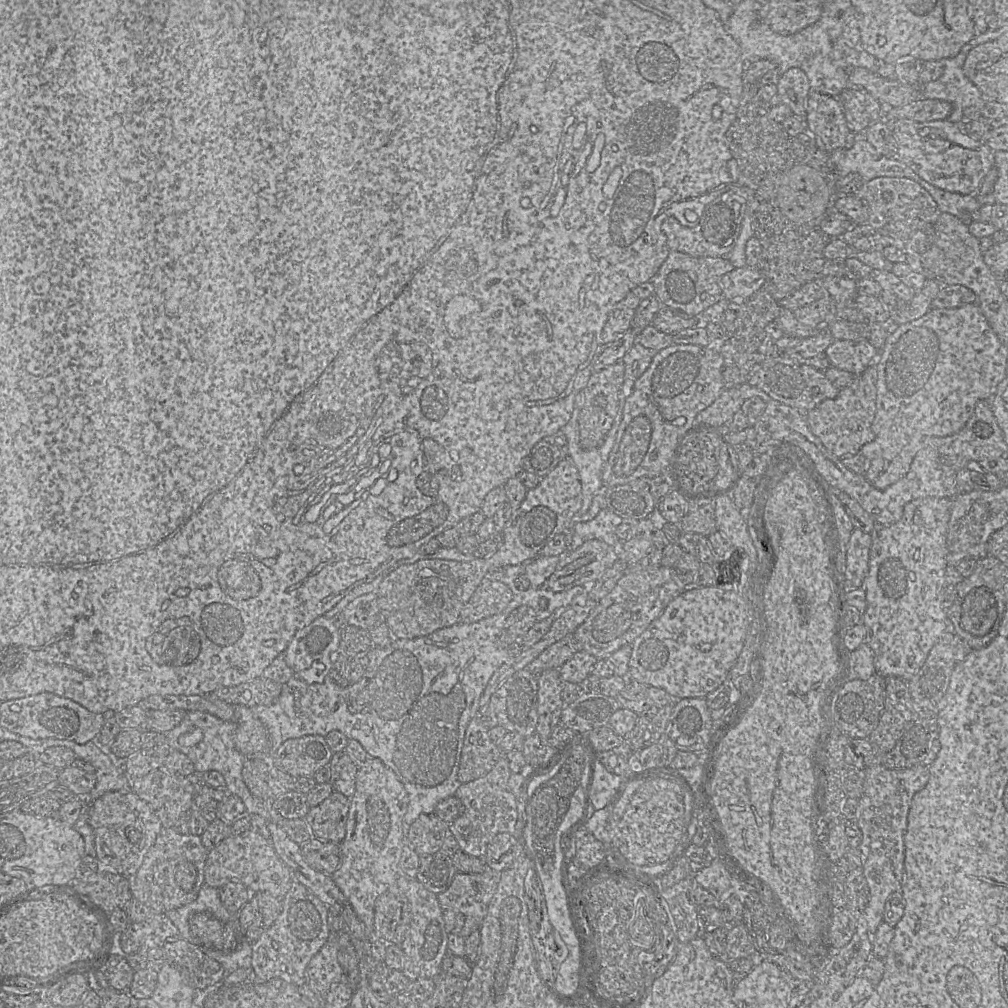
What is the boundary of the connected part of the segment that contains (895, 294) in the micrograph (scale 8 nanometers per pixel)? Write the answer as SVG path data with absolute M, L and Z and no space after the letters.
M872 269L870 278L881 286L879 298L889 311L891 329L924 316L942 287L933 279L926 279L921 291L916 293L892 272L877 269Z

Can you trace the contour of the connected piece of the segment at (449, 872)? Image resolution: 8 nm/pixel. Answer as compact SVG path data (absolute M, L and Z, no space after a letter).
M440 849L433 854L420 855L416 878L427 890L438 895L448 889L457 872L452 857Z

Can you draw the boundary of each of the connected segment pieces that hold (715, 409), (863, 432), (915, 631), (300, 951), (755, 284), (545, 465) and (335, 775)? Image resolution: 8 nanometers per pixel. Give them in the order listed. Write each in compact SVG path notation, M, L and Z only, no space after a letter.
M744 383L735 387L726 387L720 396L706 409L695 417L695 424L707 423L714 427L727 424L741 406L751 397L760 397L766 403L772 398L761 389Z
M874 363L846 387L840 389L833 399L826 399L814 409L804 412L811 432L836 457L843 458L859 453L861 447L874 440L872 422L876 412L877 367Z
M923 497L907 503L902 518L893 524L876 523L870 533L869 571L862 584L866 592L866 610L863 625L866 628L864 642L874 652L876 673L883 677L895 676L909 681L923 666L939 637L947 632L945 600L947 568L947 532L953 498Z
M293 881L283 898L282 911L273 924L252 943L252 979L283 978L297 986L306 982L306 967L330 935L329 908L303 884Z
M755 267L734 268L721 277L723 299L745 301L764 284L764 275Z
M559 430L552 435L542 438L535 444L524 459L523 470L543 478L567 457L567 438Z
M345 751L333 753L329 762L330 781L333 790L352 798L356 787L357 763Z

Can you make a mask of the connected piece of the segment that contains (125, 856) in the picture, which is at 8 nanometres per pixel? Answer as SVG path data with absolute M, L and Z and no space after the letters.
M131 791L107 792L88 806L88 822L95 838L95 857L105 866L129 877L137 872L162 829L150 805Z

